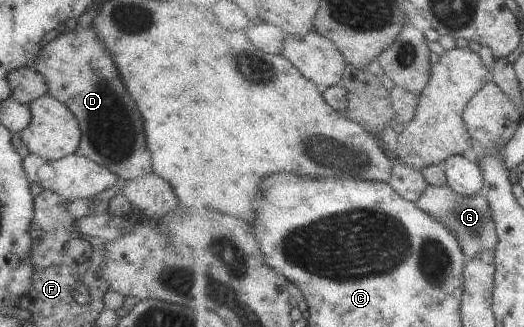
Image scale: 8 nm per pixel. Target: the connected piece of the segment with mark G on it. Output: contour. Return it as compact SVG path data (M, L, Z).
M448 184L445 186L429 185L416 205L448 226L457 235L468 263L476 260L480 252L496 249L499 237L497 225L493 218L493 210L488 198L481 193L463 196L456 193Z

